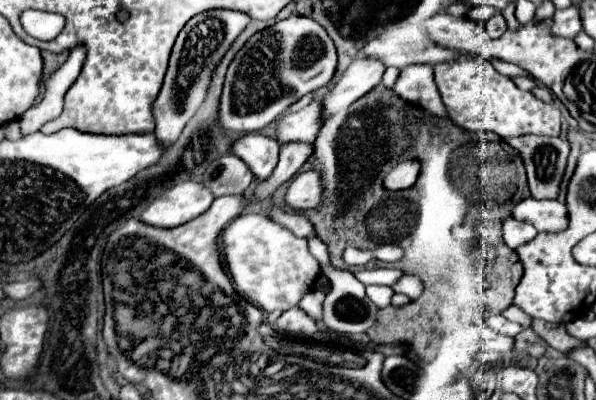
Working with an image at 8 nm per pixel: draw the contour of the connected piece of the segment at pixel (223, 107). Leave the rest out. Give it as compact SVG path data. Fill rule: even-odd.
M288 16L256 32L234 56L220 98L220 124L240 134L256 132L274 122L304 94L326 86L336 70L336 50L330 36L306 16Z

